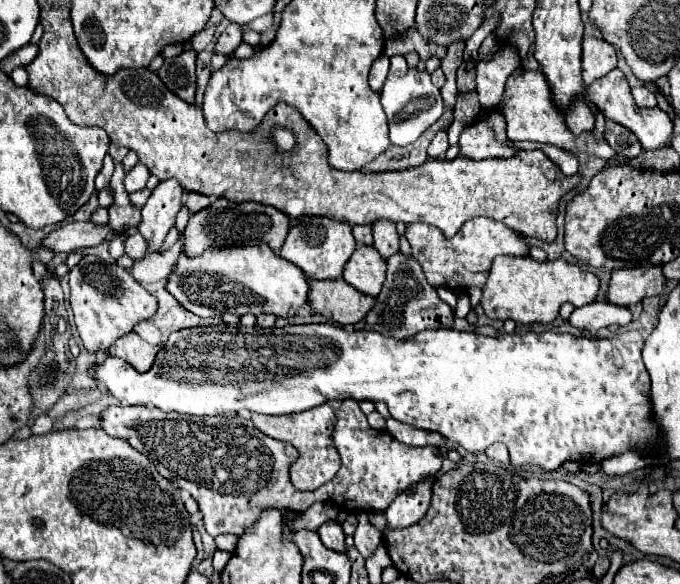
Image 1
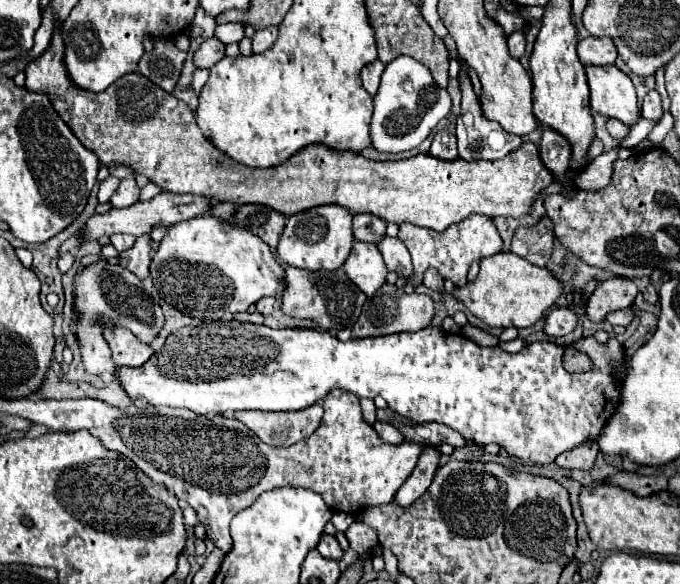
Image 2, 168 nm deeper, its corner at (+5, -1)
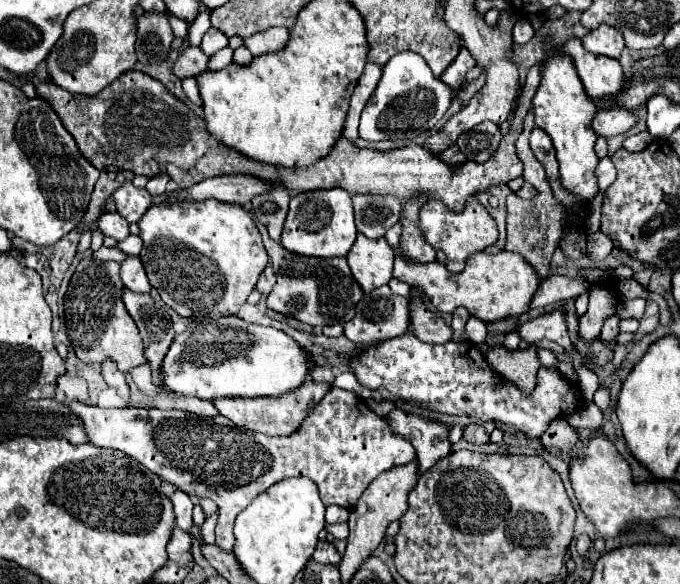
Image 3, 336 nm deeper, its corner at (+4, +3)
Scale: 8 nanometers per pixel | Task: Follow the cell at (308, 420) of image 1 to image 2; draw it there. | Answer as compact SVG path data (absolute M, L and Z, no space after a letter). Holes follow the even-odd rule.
M311 405L311 409L301 409L295 413L239 411L235 417L245 423L263 443L287 447L315 433L323 417L323 407Z

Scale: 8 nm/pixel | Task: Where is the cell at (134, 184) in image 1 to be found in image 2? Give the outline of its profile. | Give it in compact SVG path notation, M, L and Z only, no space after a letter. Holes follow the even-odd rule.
M129 173L121 181L121 185L115 191L115 195L111 197L111 205L113 207L129 207L129 205L137 203L137 197L139 197L139 187L135 183L135 173Z

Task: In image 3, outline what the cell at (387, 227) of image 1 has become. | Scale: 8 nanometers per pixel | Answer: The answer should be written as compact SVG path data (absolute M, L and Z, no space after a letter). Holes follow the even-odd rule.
M396 249L394 277L408 285L420 285L424 295L440 313L452 313L456 307L466 307L472 317L478 317L486 323L526 313L532 301L532 293L540 285L536 271L518 253L514 255L508 251L500 251L496 255L484 251L474 253L468 257L466 269L462 273L448 273L448 269L438 261L426 265L410 265Z

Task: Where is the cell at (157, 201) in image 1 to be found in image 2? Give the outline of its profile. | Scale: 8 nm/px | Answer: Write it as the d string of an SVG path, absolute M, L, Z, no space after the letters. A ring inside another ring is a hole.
M145 233L137 237L133 249L121 253L119 261L123 267L133 271L139 279L145 279L149 275L149 265L151 265L151 235Z

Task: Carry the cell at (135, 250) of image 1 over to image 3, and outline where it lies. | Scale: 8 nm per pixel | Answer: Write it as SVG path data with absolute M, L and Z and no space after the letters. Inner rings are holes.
M102 213L98 219L98 229L108 235L114 237L116 241L122 241L130 231L128 231L128 221L124 221L124 217L120 217L118 213Z

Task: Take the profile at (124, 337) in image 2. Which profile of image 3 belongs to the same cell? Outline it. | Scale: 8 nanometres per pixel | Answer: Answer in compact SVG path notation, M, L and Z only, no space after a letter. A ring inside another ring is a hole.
M86 257L78 263L64 297L64 323L68 339L80 361L92 365L102 363L104 359L112 359L122 373L146 363L138 327L126 311L122 295L124 283L120 279L120 263L94 261L92 257Z

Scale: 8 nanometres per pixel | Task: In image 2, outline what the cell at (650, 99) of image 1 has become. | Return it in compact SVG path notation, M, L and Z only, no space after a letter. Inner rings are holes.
M649 91L645 95L643 105L641 105L641 113L645 119L651 119L651 121L661 119L661 97L657 91Z

